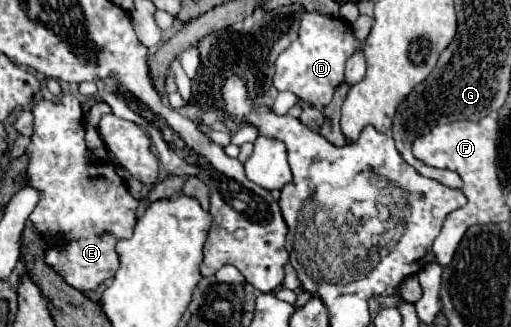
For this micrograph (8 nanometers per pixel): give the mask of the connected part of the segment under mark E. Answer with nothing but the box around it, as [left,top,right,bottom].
[25,93,139,291]

